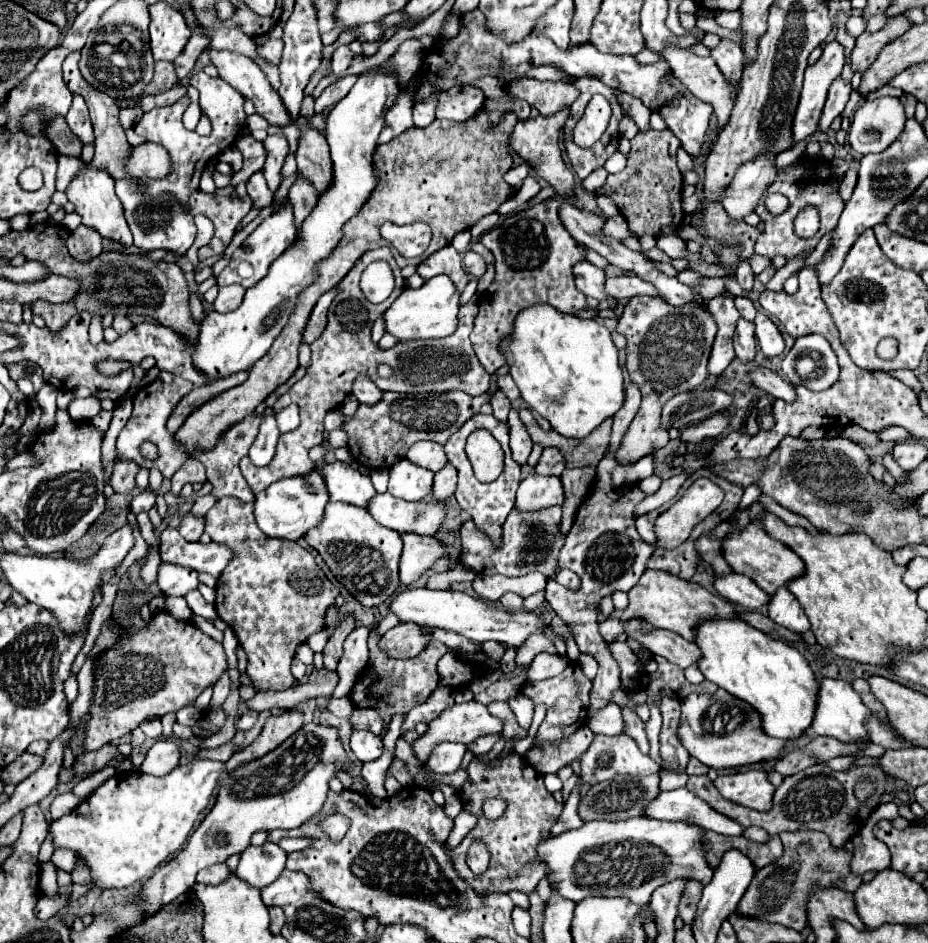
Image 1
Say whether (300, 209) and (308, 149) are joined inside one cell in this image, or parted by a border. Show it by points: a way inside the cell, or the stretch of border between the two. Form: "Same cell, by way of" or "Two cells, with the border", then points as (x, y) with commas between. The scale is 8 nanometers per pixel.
Two cells, with the border (298, 173), (311, 181), (318, 195)

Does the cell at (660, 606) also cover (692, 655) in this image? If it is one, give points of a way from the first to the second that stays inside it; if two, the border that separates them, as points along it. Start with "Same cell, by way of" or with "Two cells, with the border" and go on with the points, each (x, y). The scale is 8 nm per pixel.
Two cells, with the border (654, 629), (670, 630), (671, 632), (676, 632), (679, 636), (682, 636), (683, 638), (685, 638), (685, 640), (688, 640), (692, 643), (696, 643)

